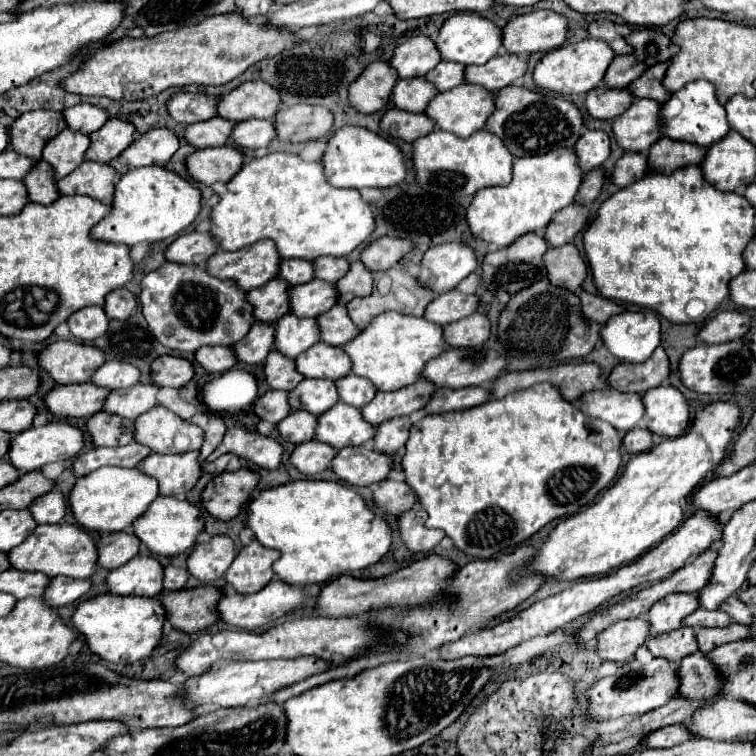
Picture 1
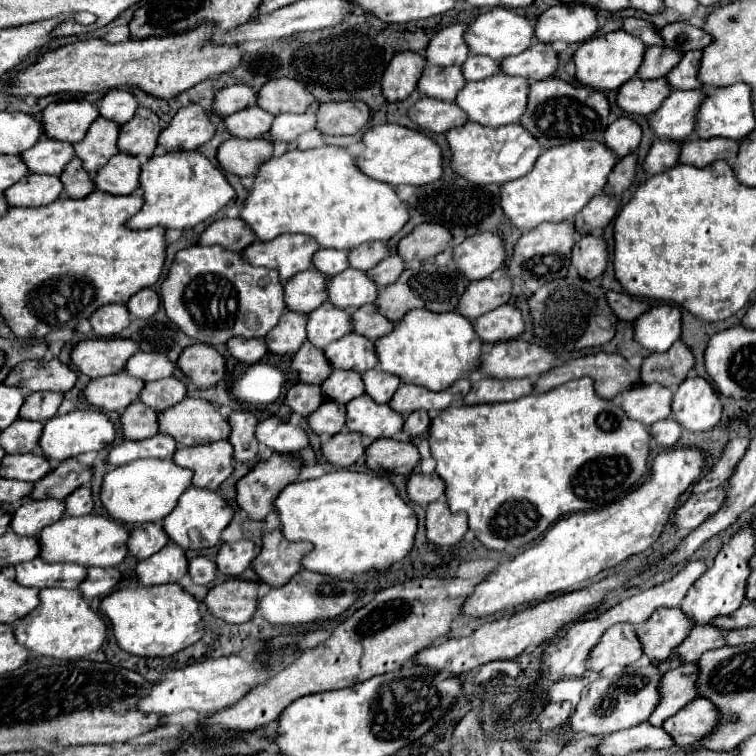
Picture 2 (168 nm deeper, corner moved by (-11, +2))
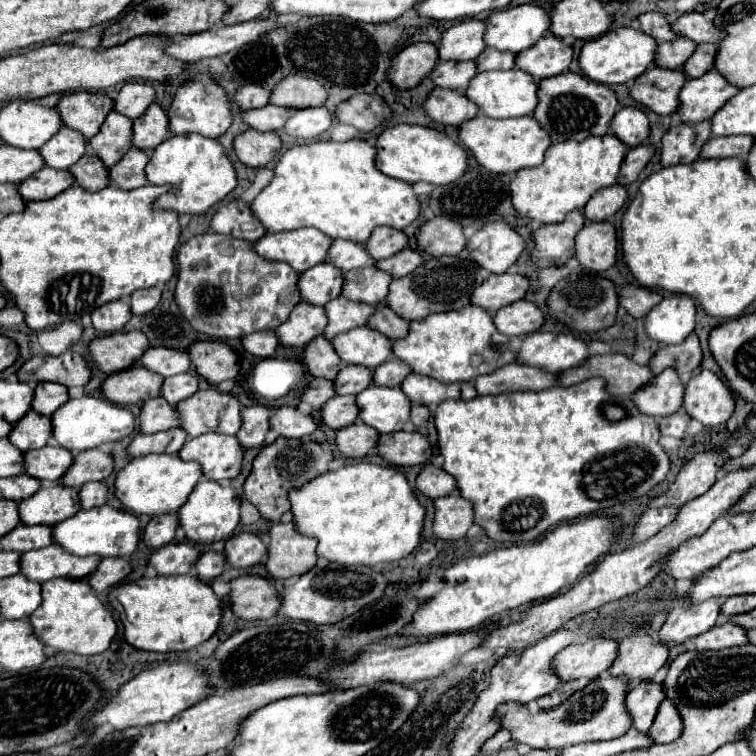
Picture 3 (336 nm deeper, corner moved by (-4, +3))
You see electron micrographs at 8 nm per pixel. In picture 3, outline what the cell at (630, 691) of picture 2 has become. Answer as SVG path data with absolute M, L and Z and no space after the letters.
M610 674L594 678L586 688L574 692L564 704L552 710L540 710L538 714L530 714L530 710L522 704L502 704L502 728L512 732L512 738L520 744L528 744L532 748L566 748L580 742L590 740L610 740L626 734L632 728L632 718L628 710L624 710L624 694L628 694L628 686L620 682L620 678L612 678Z

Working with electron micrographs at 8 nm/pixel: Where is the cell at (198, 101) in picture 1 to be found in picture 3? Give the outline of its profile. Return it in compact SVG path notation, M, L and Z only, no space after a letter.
M242 84L242 86L238 86L238 90L234 94L234 102L242 110L262 108L262 106L268 104L268 98L270 98L270 90L256 86L256 84Z

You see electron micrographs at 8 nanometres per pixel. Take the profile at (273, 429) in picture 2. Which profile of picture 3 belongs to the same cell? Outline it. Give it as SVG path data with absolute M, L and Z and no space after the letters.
M282 406L270 416L270 430L282 438L308 438L316 430L316 424L312 416Z

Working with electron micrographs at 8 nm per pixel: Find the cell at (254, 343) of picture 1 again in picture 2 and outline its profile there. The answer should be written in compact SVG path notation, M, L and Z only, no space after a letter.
M287 311L275 331L267 333L267 347L277 355L293 355L307 339L307 313Z

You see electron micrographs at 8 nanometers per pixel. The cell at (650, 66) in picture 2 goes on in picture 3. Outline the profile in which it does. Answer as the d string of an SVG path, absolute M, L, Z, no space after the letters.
M676 38L672 42L662 42L658 44L658 52L654 58L654 64L660 68L682 68L682 64L692 56L696 44L688 38Z

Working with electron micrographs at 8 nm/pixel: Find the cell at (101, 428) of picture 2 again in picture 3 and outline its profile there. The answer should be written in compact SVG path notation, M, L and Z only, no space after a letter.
M84 396L78 400L68 400L64 406L60 406L54 414L52 414L52 436L58 442L58 446L70 450L72 454L76 452L84 452L90 448L98 448L102 444L120 440L124 436L128 436L134 430L134 416L130 410L120 408L104 398L92 398L92 396Z

